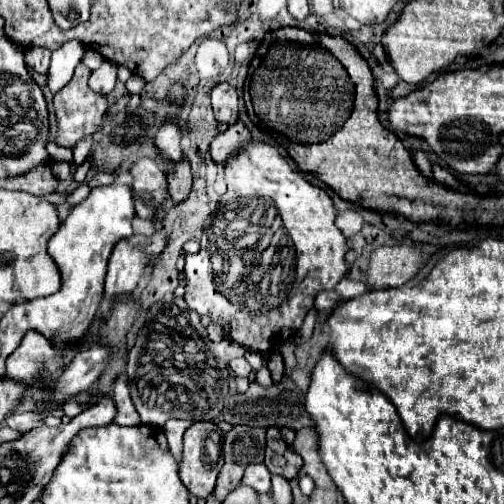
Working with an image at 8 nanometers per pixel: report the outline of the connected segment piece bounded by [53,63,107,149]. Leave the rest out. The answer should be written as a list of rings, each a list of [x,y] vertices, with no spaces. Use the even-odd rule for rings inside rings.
[[[83,63],[75,67],[73,79],[67,83],[54,96],[54,107],[57,109],[57,123],[59,123],[59,133],[57,133],[57,145],[63,145],[71,149],[81,137],[89,133],[97,133],[101,129],[101,117],[107,111],[107,99],[104,95],[93,93],[87,85],[87,79],[91,75],[91,69],[87,69]]]

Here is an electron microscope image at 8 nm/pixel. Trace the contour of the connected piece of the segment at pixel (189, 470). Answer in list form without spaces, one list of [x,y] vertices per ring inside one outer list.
[[[195,421],[185,431],[183,443],[183,461],[179,465],[179,475],[185,487],[195,497],[207,497],[215,489],[217,477],[224,464],[221,455],[218,461],[205,459],[205,439],[207,433],[221,433],[213,421]]]

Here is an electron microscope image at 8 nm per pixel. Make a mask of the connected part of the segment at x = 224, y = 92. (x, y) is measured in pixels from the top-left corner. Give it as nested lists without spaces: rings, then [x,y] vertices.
[[[219,83],[211,93],[211,103],[213,103],[213,111],[215,111],[217,121],[231,125],[237,119],[239,95],[233,85]]]

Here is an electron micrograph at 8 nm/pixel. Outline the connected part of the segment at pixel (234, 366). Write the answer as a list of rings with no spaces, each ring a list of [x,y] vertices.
[[[243,357],[233,359],[229,365],[231,365],[231,371],[233,371],[235,377],[249,377],[249,373],[251,373],[251,365]]]

